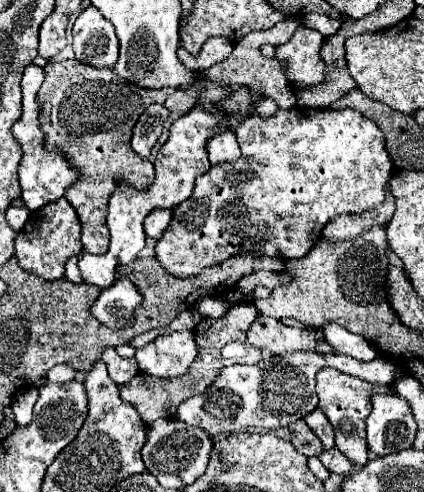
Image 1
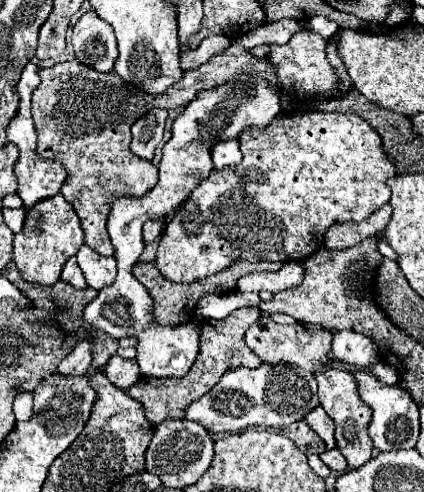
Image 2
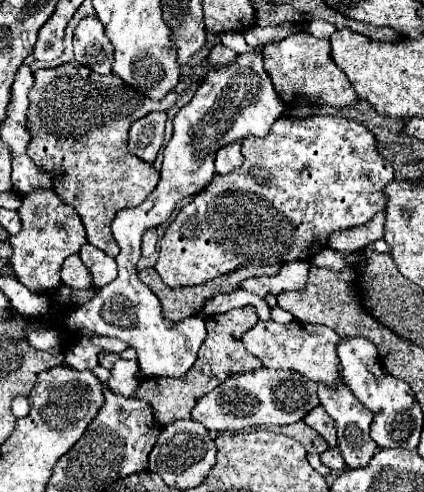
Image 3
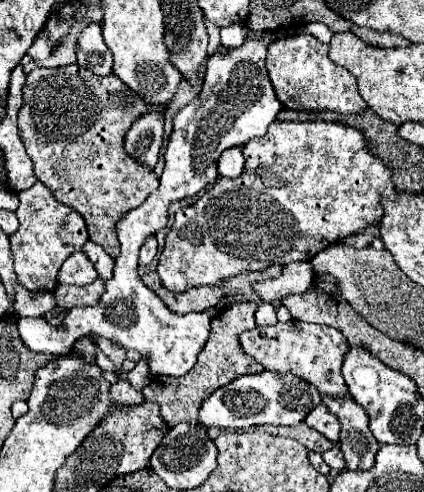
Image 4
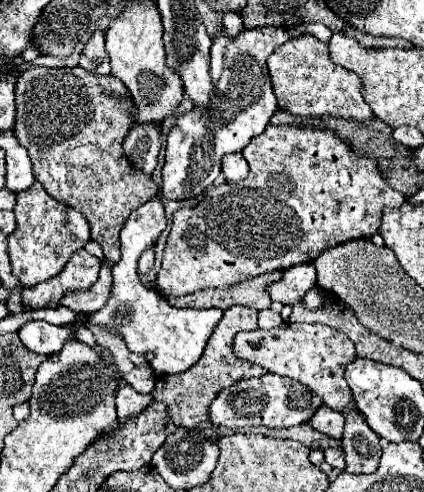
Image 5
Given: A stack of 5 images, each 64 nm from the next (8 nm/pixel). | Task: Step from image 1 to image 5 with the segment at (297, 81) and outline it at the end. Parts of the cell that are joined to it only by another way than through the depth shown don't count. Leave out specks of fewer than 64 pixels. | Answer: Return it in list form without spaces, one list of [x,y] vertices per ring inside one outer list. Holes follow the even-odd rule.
[[[302,34],[284,42],[270,54],[268,70],[280,110],[288,110],[296,116],[332,114],[358,122],[372,118],[372,110],[362,98],[362,80],[346,68],[336,66],[328,56],[328,44],[316,40],[314,36]]]

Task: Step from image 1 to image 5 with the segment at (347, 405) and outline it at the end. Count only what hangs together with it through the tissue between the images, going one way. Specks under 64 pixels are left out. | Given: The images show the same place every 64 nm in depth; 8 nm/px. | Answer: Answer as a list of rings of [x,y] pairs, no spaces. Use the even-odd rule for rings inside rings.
[[[348,412],[342,436],[342,450],[346,458],[346,470],[360,474],[360,472],[374,472],[380,462],[380,438],[368,428],[364,416],[358,412]]]

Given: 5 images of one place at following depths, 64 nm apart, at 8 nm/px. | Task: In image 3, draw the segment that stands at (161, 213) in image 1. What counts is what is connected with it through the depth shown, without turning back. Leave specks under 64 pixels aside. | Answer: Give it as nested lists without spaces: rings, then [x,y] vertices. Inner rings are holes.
[[[148,228],[148,232],[144,232],[142,238],[142,256],[150,256],[156,248],[156,228]]]

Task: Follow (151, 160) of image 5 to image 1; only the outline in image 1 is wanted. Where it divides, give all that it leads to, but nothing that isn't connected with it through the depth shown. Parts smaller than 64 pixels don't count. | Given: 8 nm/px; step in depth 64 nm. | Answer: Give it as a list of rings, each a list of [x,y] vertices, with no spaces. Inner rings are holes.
[[[150,104],[148,110],[138,118],[132,134],[132,150],[142,158],[150,156],[152,146],[156,144],[158,136],[162,134],[162,124],[168,118],[168,110],[160,104]]]

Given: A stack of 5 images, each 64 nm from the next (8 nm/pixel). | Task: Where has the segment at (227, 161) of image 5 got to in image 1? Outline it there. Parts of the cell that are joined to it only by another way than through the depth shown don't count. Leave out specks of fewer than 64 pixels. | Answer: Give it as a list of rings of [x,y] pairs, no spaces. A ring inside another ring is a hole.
[[[222,128],[222,132],[218,136],[208,140],[206,150],[210,154],[210,162],[212,164],[220,164],[224,160],[236,160],[240,156],[240,148],[238,148],[236,136],[234,136],[234,132],[230,132],[226,128]]]

